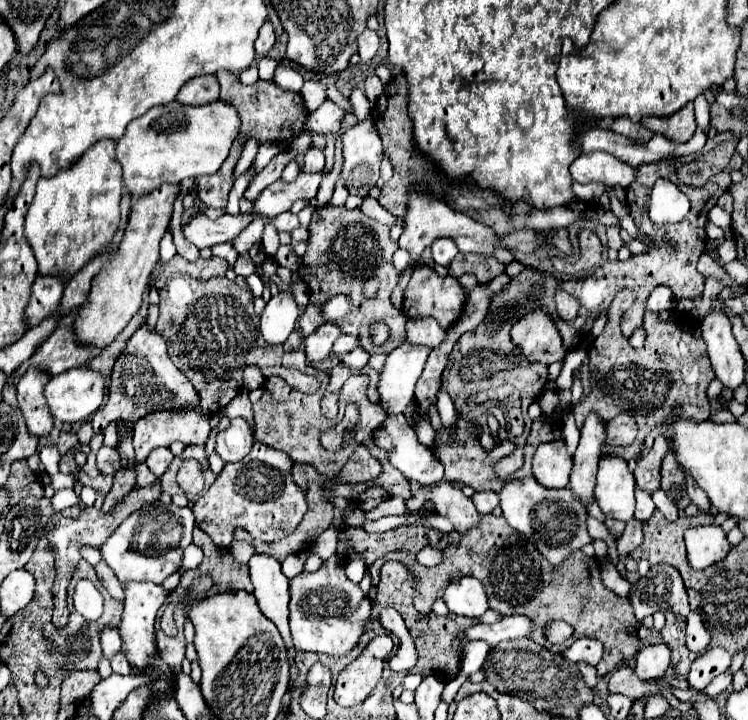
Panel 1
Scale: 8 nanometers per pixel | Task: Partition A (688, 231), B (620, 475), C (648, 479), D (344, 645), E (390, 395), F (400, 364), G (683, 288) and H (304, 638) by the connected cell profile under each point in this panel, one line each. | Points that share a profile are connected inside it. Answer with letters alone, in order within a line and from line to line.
A G
B
C
D H
E F

